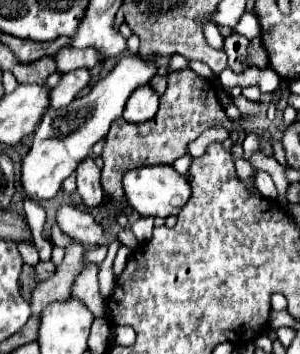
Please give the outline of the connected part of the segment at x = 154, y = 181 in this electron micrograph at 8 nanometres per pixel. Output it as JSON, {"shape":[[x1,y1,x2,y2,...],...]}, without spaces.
{"shape":[[141,166,125,172,123,176,123,190,129,206,137,210,141,216,161,216,167,218,177,214,189,200,191,188,185,176,177,174,171,166]]}

